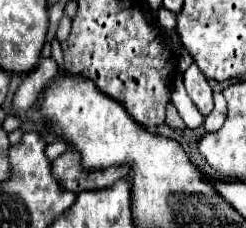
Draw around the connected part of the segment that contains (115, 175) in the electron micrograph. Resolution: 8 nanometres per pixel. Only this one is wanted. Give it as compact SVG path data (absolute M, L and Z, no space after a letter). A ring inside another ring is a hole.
M67 150L63 156L53 160L53 172L63 188L79 194L83 190L99 190L113 186L119 178L125 178L131 168L129 166L111 166L103 170L85 170L81 166L81 156L77 150Z

